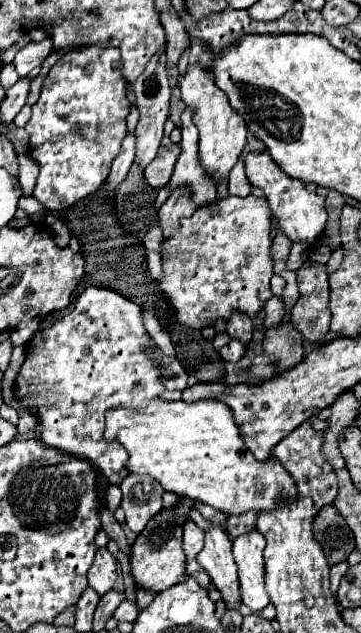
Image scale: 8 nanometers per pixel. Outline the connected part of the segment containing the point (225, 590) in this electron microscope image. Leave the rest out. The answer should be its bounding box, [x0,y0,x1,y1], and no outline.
[197,523,241,609]

